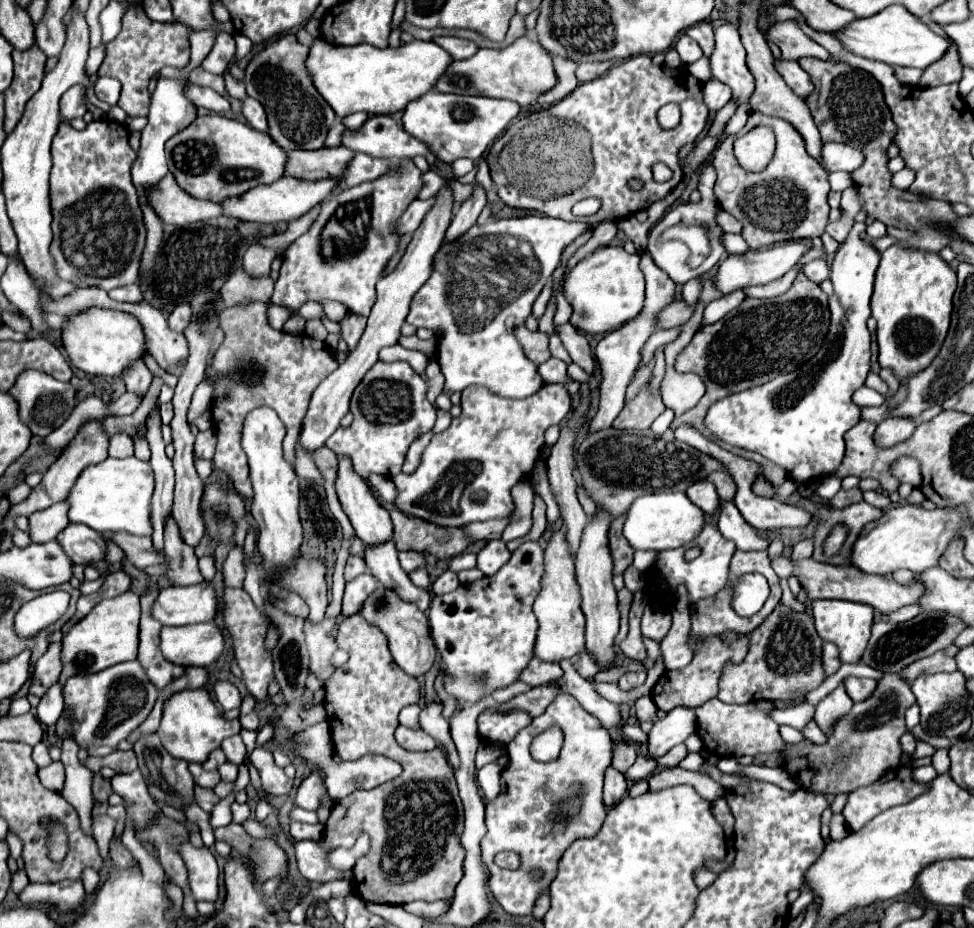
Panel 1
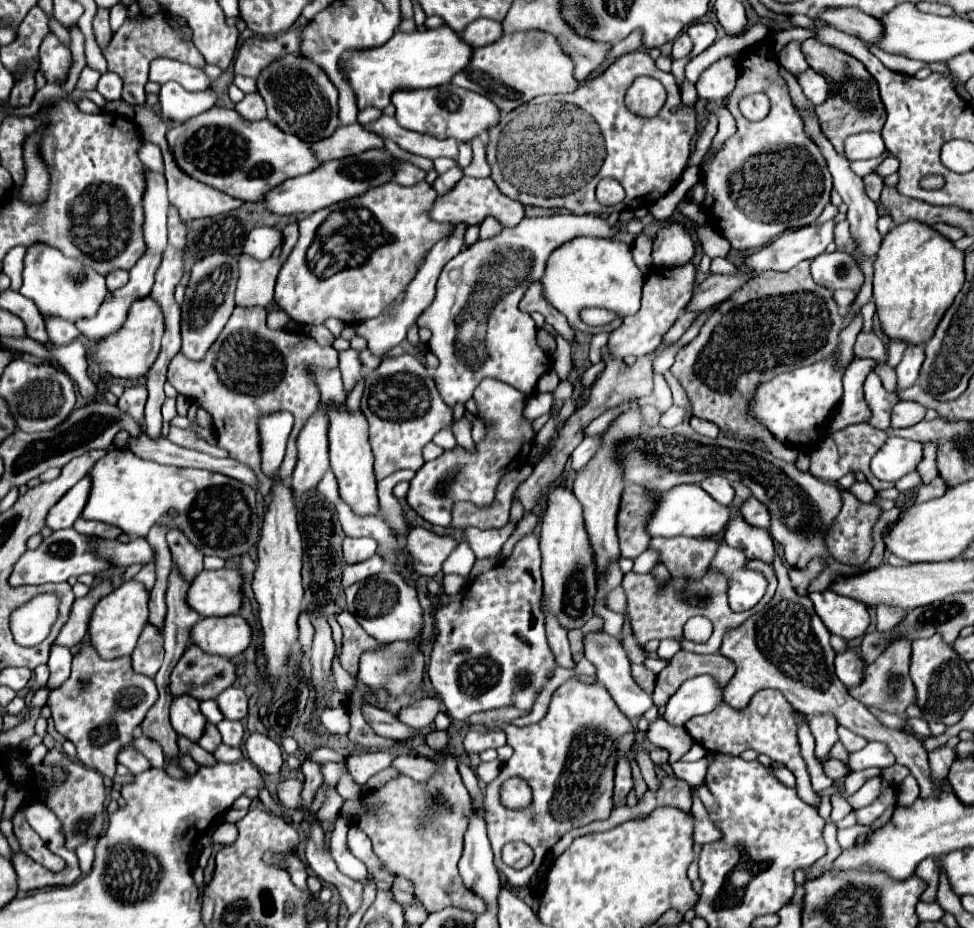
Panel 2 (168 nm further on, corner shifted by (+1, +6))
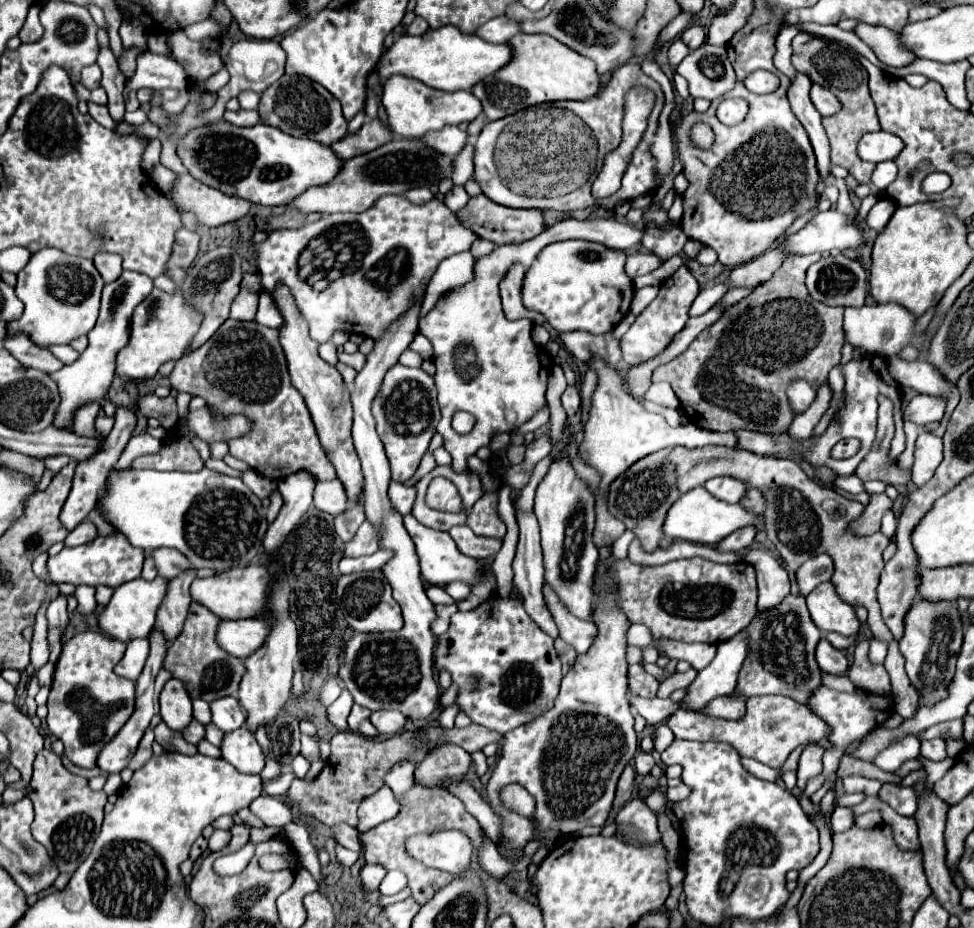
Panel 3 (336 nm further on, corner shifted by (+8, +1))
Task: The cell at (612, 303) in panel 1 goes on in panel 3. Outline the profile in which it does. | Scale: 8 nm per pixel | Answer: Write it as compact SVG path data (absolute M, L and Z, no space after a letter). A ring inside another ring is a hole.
M590 241L552 243L544 247L534 259L534 263L528 267L522 283L522 301L528 309L542 313L558 333L580 329L580 331L600 335L604 331L612 331L628 313L634 295L634 285L632 281L628 281L624 263L626 263L626 255L622 251L608 249L600 243L590 243Z

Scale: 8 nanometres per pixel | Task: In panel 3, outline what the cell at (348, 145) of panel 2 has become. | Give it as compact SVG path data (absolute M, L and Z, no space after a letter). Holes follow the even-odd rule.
M378 117L364 123L362 129L356 135L346 135L344 139L340 139L340 143L332 143L330 147L336 151L336 155L340 155L342 159L352 159L358 155L364 155L372 149L378 149L380 145L392 141L394 135L390 131L388 125L384 125Z

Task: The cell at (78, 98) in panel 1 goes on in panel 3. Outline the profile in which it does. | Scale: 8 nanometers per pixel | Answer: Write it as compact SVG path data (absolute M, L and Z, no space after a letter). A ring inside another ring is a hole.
M88 65L88 67L84 67L82 79L84 79L84 85L86 85L86 87L92 87L92 89L100 87L100 79L102 79L100 67L98 67L98 65Z

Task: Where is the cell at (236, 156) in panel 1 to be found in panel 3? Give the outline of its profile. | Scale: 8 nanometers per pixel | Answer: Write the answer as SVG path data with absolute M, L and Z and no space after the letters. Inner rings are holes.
M224 121L204 125L200 129L192 129L186 137L178 139L178 157L182 159L184 167L190 171L194 179L208 183L210 187L216 187L218 191L224 191L226 195L236 195L258 205L288 205L306 189L328 185L340 173L344 165L344 159L340 159L330 147L318 141L296 139L264 123L258 123L254 127L236 127Z

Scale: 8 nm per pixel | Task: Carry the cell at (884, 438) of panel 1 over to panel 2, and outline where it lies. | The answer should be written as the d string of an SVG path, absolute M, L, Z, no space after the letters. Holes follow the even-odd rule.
M899 400L891 410L891 428L909 428L921 422L925 416L925 408L917 402Z

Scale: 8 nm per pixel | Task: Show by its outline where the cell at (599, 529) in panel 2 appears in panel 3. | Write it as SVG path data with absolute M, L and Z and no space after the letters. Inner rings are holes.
M594 355L588 361L588 367L596 371L598 385L592 393L590 411L588 411L588 423L584 429L584 443L582 443L582 457L588 465L598 469L602 473L600 491L606 495L608 485L616 475L620 475L626 467L630 467L636 459L642 459L644 455L650 455L654 451L660 451L664 447L676 447L684 445L688 449L704 447L704 445L726 445L734 447L734 433L712 433L704 431L696 425L680 425L670 427L666 419L658 413L650 413L644 409L644 405L630 395L624 375L610 363L606 363L602 357Z

